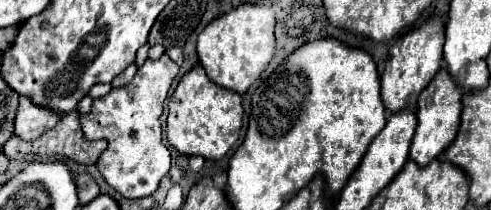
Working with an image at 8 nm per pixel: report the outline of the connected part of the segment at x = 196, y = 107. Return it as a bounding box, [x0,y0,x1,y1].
[168,66,242,160]

